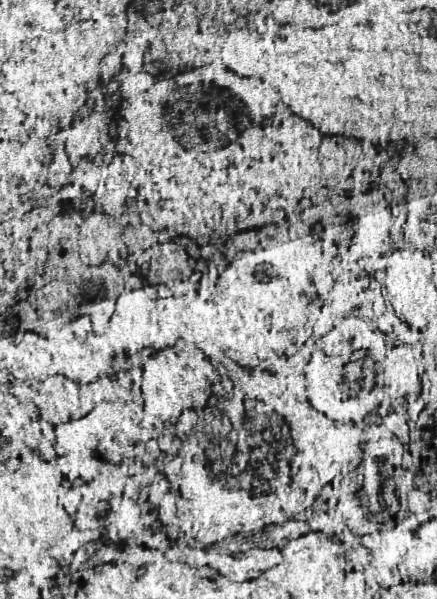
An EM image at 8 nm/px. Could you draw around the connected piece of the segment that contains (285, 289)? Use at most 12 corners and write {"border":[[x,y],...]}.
{"border":[[334,194],[250,244],[216,282],[158,298],[154,348],[206,338],[284,356],[306,304],[382,254],[392,204]]}

